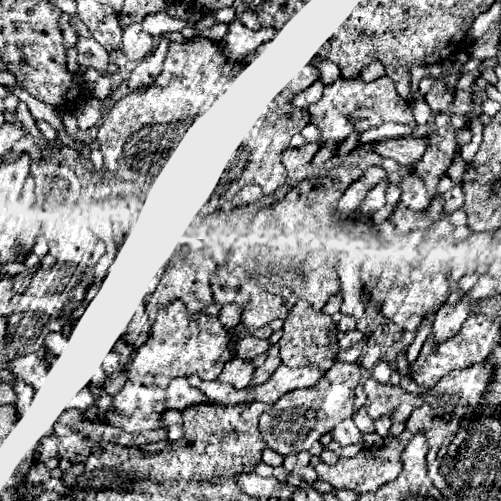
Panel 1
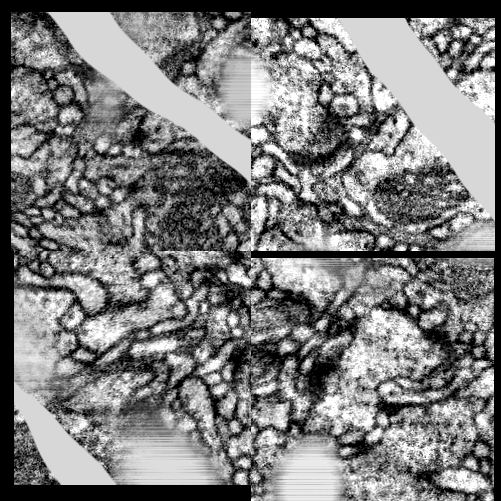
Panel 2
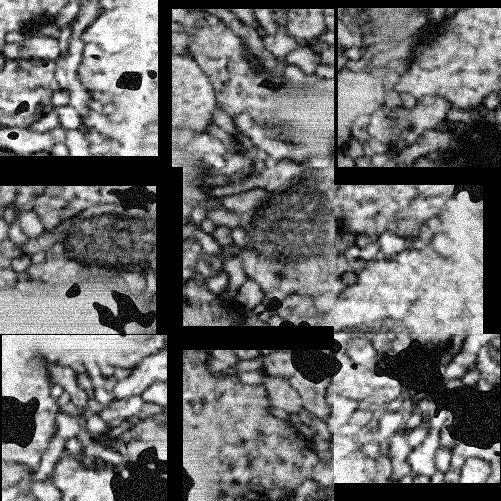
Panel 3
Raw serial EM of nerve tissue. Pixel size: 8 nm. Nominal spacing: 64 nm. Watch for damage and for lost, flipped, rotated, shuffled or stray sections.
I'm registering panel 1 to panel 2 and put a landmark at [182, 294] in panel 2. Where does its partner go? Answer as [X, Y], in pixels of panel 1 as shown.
[400, 95]

